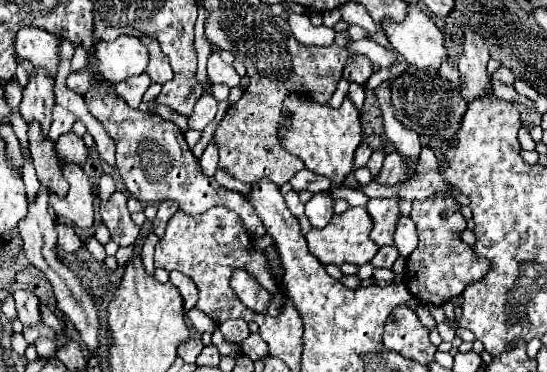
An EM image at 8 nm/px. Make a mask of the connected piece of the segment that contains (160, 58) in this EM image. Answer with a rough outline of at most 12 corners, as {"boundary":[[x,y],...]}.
{"boundary":[[140,38],[150,50],[146,74],[156,84],[172,80],[170,60],[158,40]]}

